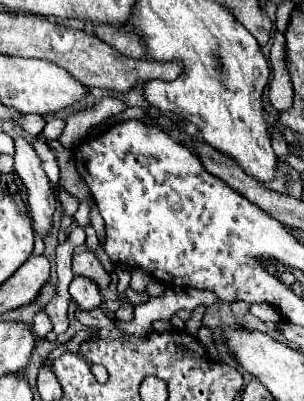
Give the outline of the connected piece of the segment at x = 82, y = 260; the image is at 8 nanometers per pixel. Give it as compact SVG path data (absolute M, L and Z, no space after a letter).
M81 251L81 253L73 255L73 273L95 281L101 289L105 289L111 281L109 273L103 269L103 265L99 263L99 259L95 257L93 251Z

